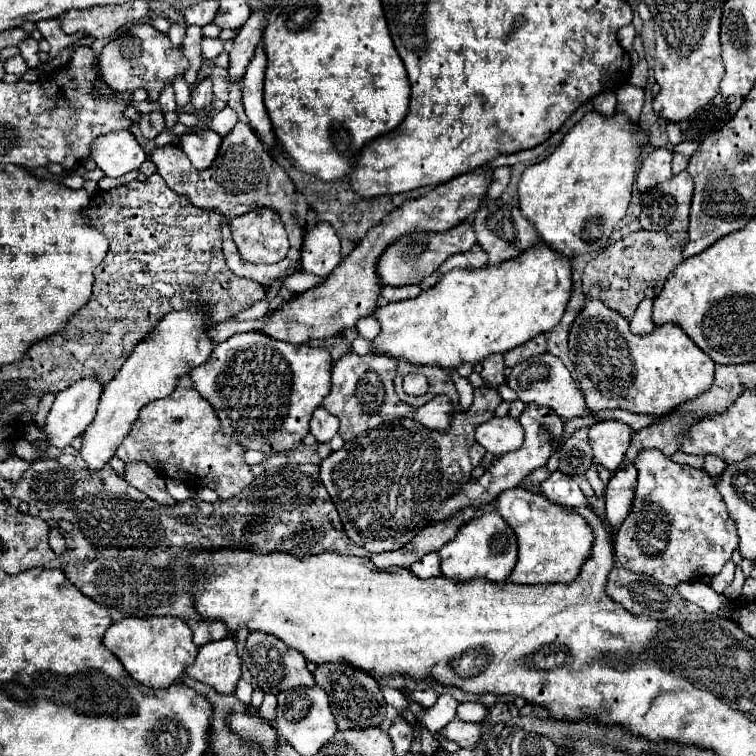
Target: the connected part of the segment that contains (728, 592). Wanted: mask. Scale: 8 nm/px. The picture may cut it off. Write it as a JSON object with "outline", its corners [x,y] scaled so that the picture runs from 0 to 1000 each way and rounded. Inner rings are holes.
{"outline":[[[976,747],[972,754],[972,763],[968,770],[968,774],[964,774],[956,783],[963,795],[968,796],[979,790],[984,769],[985,762],[980,755],[980,750]]]}

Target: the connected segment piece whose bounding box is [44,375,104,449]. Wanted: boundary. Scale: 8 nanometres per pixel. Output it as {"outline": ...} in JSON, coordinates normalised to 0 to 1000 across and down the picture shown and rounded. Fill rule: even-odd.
{"outline":[[[119,496],[74,520],[74,530],[58,562],[66,589],[85,594],[98,583],[98,578],[114,570],[127,552],[135,515],[138,509],[127,501],[127,496]]]}

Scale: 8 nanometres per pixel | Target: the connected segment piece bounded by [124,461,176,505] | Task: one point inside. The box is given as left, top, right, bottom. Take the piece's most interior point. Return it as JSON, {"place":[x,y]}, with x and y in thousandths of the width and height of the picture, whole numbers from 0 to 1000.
{"place":[184,628]}

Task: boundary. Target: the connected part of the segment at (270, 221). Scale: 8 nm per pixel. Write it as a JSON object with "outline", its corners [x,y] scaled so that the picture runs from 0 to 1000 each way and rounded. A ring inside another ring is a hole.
{"outline":[[[339,274],[339,279],[328,279],[328,284],[317,284],[302,292],[307,311],[312,311],[312,324],[323,340],[332,348],[365,348],[381,335],[381,311],[370,284],[357,274]]]}

